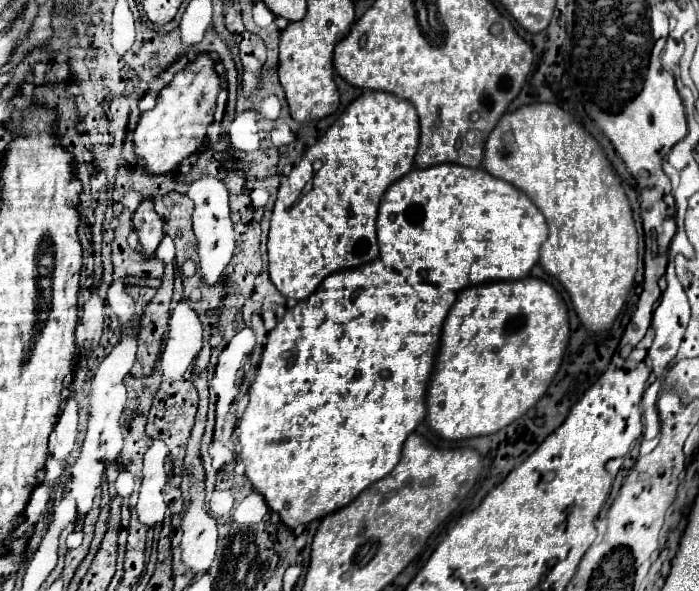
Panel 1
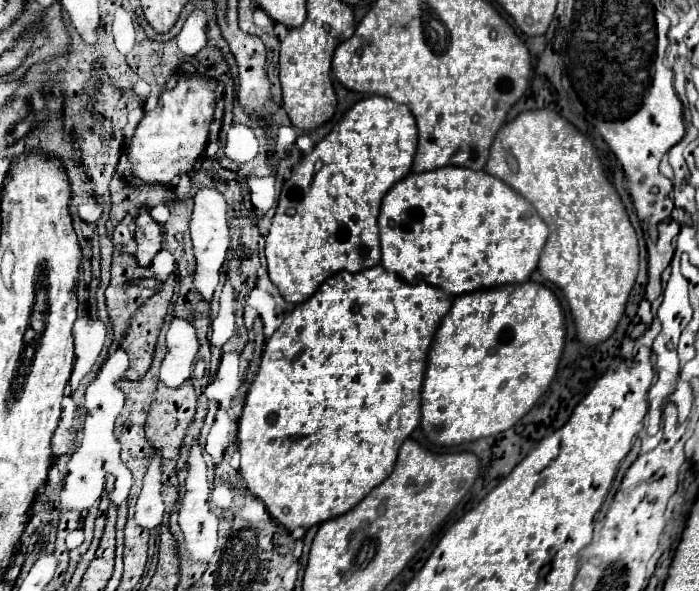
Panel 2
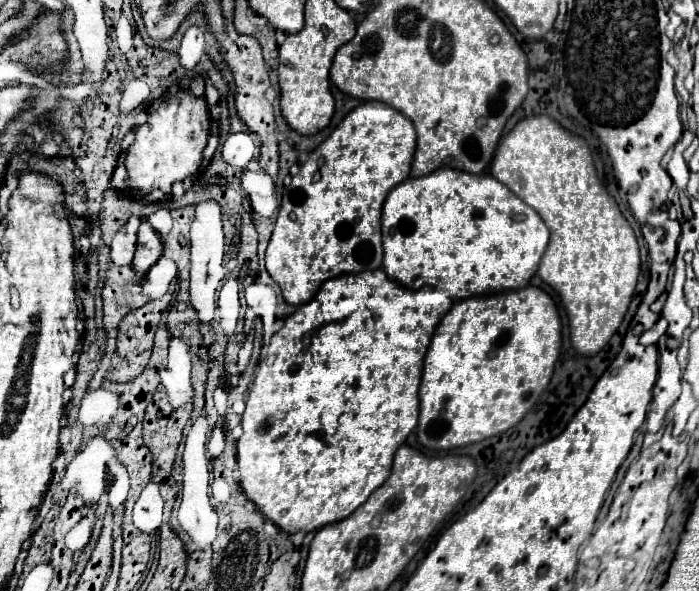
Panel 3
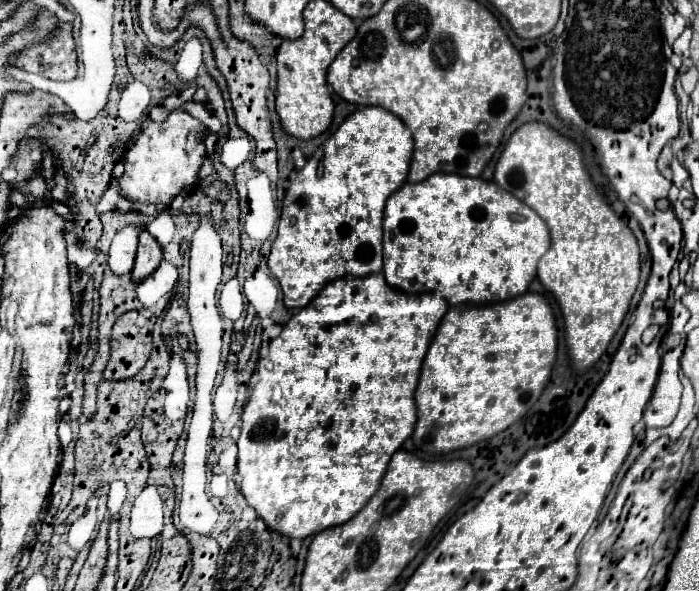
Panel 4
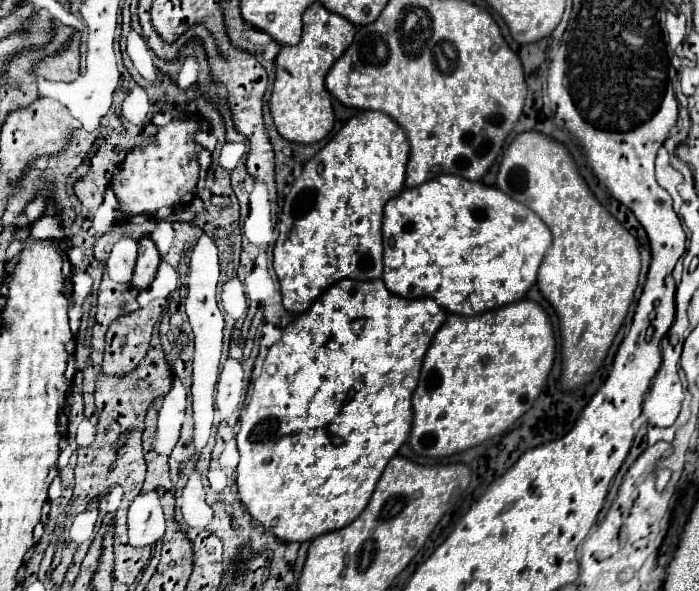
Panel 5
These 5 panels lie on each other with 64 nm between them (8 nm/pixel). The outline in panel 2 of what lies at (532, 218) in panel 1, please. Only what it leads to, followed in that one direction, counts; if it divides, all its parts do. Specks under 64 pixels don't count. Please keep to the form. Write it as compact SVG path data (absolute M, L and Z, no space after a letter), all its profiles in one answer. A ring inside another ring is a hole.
M442 166L430 172L412 172L394 184L380 206L378 216L382 266L402 280L428 282L454 296L504 284L526 282L538 266L538 256L548 238L548 226L534 206L500 178L484 170Z

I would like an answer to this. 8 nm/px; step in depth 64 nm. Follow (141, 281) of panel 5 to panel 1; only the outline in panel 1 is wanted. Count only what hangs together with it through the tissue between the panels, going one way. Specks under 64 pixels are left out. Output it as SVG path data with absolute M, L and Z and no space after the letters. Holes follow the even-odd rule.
M144 198L132 216L134 230L140 236L144 256L152 256L164 236L164 220L158 216L152 198Z

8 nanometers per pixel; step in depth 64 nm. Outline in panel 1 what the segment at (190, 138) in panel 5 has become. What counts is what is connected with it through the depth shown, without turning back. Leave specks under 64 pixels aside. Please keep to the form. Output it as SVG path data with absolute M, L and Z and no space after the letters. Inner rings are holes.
M198 54L196 60L178 70L172 82L162 88L156 98L156 106L140 116L140 122L134 130L134 146L140 166L144 166L150 174L176 172L186 156L202 148L220 92L220 76L216 74L214 64L216 62L210 54Z

